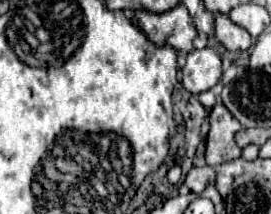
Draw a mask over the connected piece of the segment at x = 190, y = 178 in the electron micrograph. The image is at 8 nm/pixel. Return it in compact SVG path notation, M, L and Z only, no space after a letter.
M203 165L203 167L193 167L187 177L185 177L185 185L193 191L193 193L201 193L207 185L211 185L215 179L215 169L209 167L209 165Z

